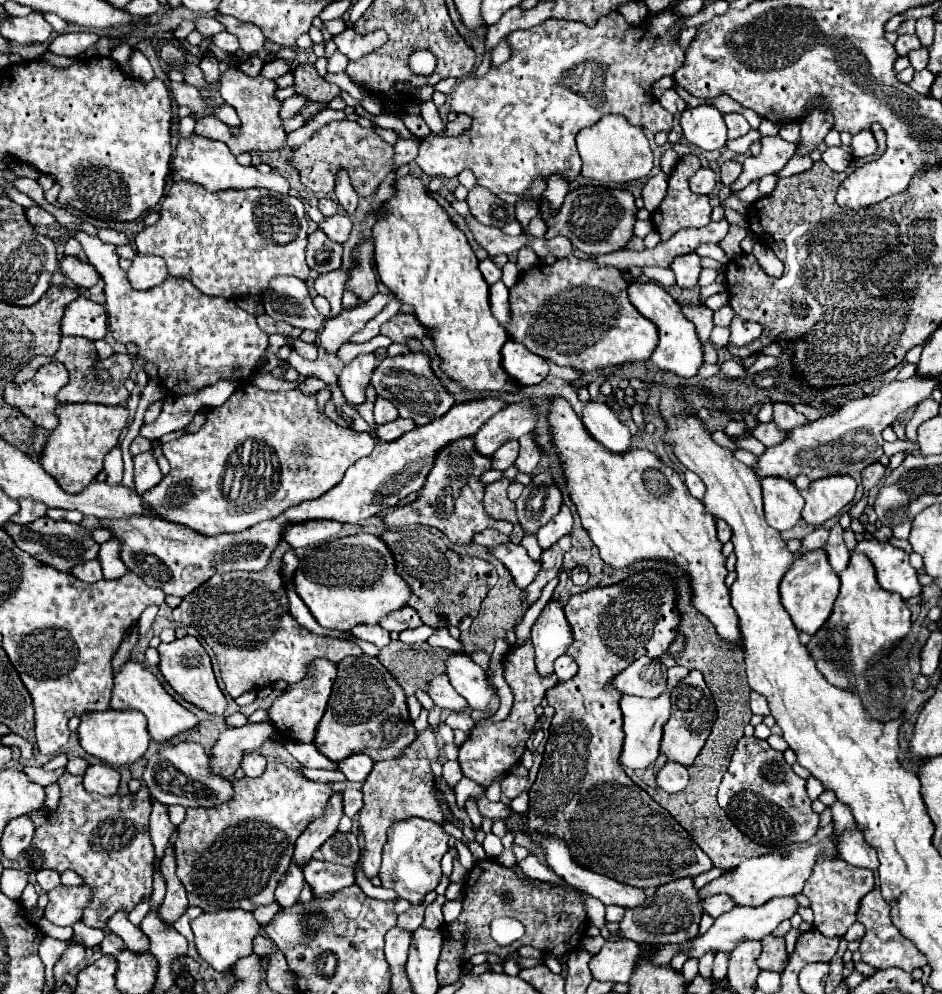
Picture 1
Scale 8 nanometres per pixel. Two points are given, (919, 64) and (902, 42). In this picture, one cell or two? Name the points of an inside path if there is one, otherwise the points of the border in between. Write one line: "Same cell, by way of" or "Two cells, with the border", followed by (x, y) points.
Two cells, with the border (908, 55), (909, 52), (911, 52), (911, 50), (921, 48), (922, 45)

